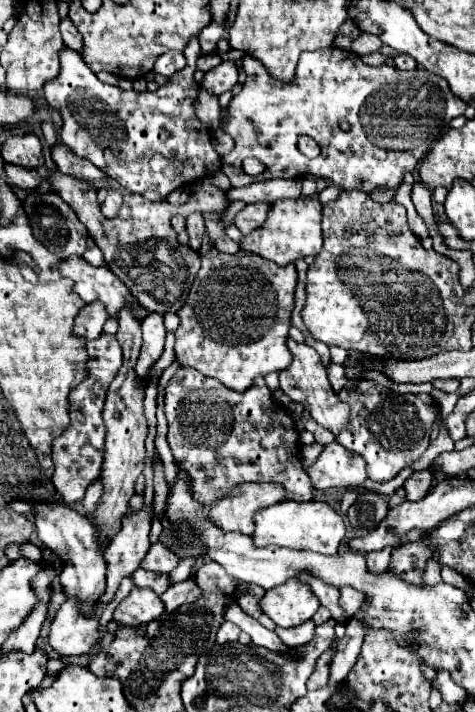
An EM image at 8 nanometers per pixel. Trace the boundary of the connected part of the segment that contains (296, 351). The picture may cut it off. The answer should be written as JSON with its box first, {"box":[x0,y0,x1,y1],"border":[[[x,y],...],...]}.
{"box":[279,338,351,436],"border":[[[293,338],[287,340],[287,346],[289,350],[293,352],[293,362],[287,370],[283,370],[279,374],[279,380],[281,380],[281,390],[293,400],[293,402],[299,402],[303,404],[303,408],[311,414],[311,418],[321,424],[323,428],[331,430],[335,436],[339,434],[339,430],[343,430],[343,426],[347,426],[349,418],[351,418],[351,408],[339,400],[337,392],[331,388],[329,380],[327,380],[327,370],[323,366],[323,362],[319,360],[319,354],[307,346],[305,342],[295,342]]]}

